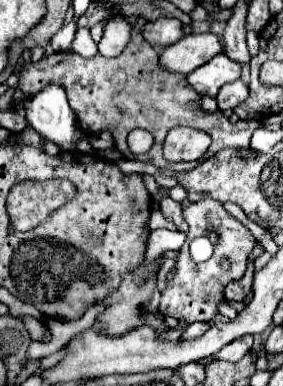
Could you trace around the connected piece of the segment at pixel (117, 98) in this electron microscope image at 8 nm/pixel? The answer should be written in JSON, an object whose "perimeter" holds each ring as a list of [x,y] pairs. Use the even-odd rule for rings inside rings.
{"perimeter":[[[132,28],[128,46],[116,58],[104,58],[102,54],[96,54],[94,58],[82,58],[76,52],[56,52],[48,58],[42,58],[36,64],[26,64],[26,68],[20,74],[18,88],[34,96],[46,84],[60,84],[66,90],[70,108],[74,110],[78,126],[84,134],[110,132],[114,136],[116,148],[124,154],[124,158],[150,162],[156,168],[170,168],[174,172],[188,172],[198,164],[198,160],[178,162],[178,164],[164,160],[162,144],[168,130],[176,126],[192,126],[192,128],[204,130],[212,138],[210,148],[202,156],[202,158],[208,158],[224,148],[248,148],[252,132],[258,126],[262,126],[262,120],[238,120],[232,124],[220,110],[204,112],[198,104],[200,96],[186,82],[186,74],[176,74],[172,70],[162,68],[158,62],[158,54],[154,52],[152,46],[148,46],[148,58],[146,58],[146,40],[140,36],[136,28]],[[134,128],[144,128],[154,136],[154,144],[148,156],[140,158],[130,152],[126,144],[126,136]]]}

